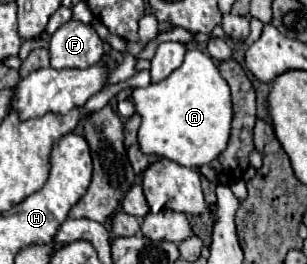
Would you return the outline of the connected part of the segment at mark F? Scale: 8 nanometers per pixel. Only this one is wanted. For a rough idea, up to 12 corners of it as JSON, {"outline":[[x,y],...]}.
{"outline":[[68,21],[50,39],[54,69],[102,59],[92,25]]}

